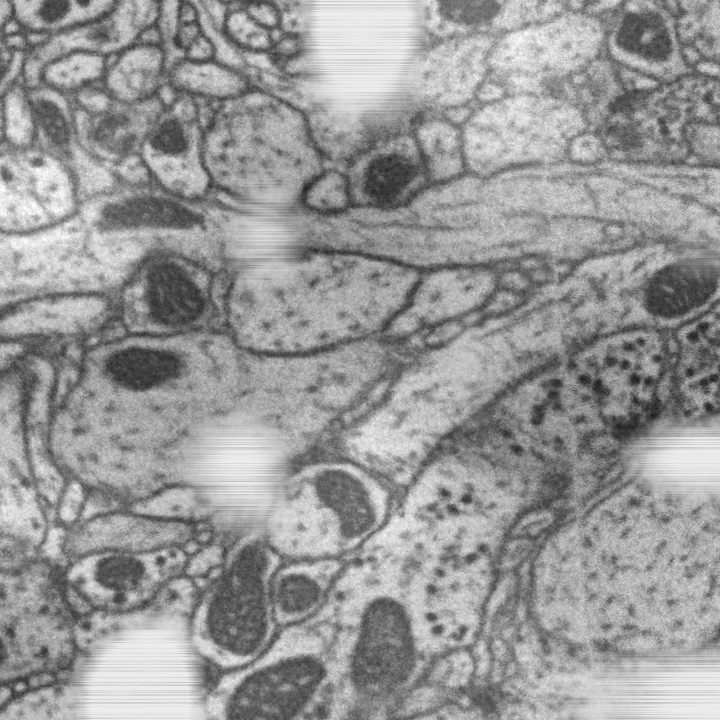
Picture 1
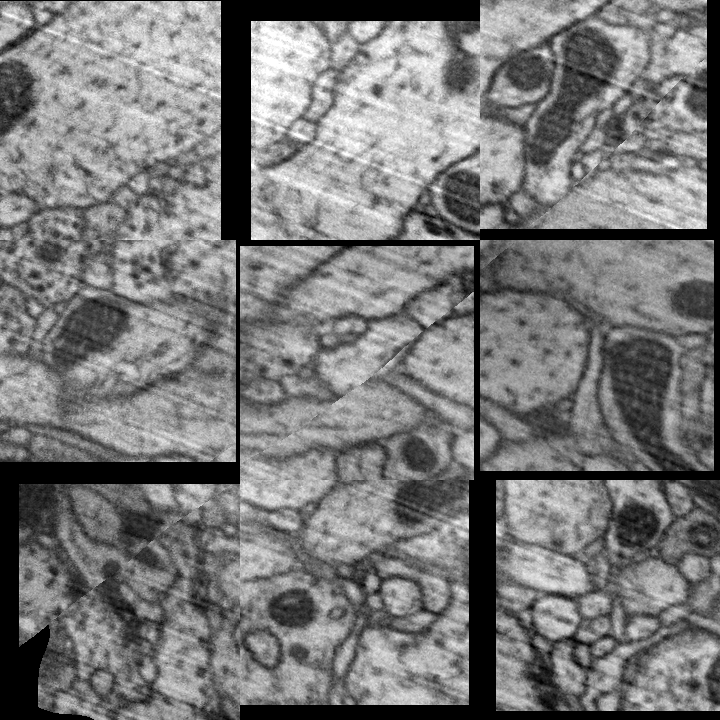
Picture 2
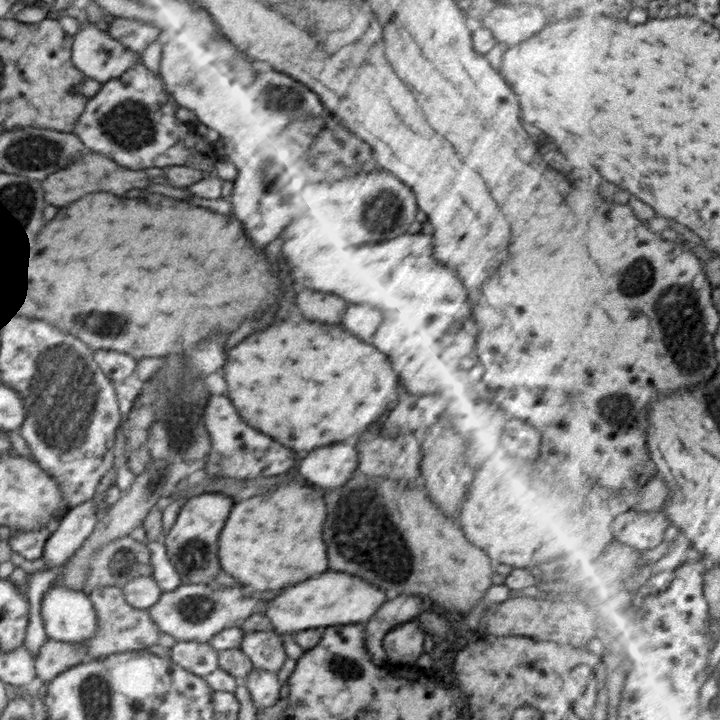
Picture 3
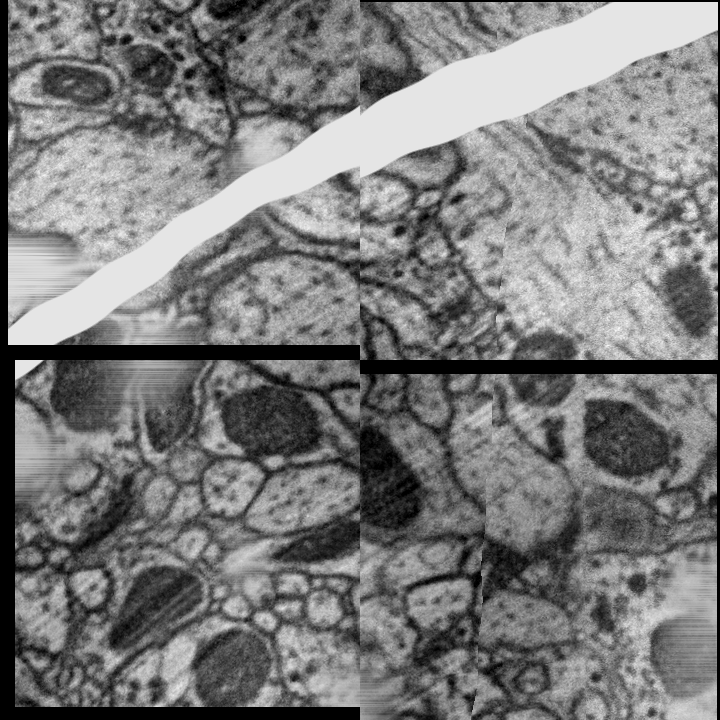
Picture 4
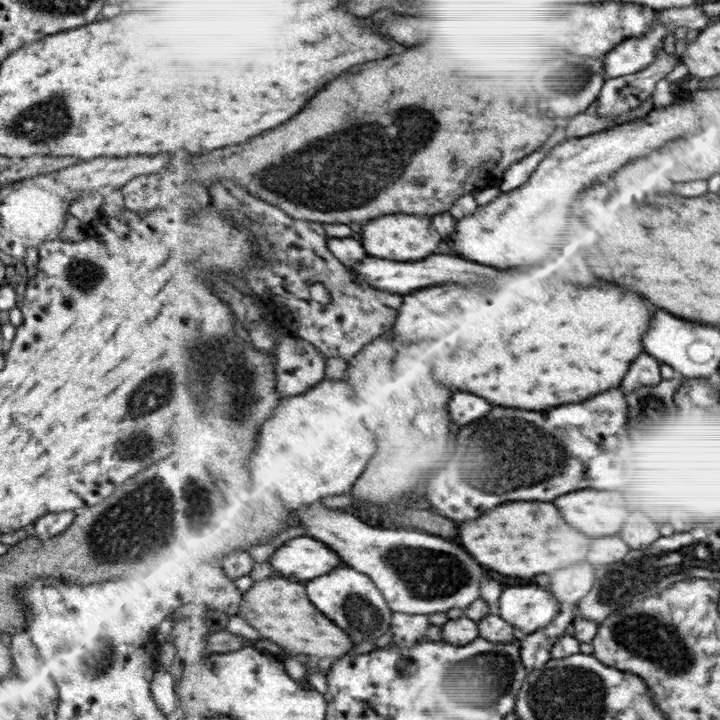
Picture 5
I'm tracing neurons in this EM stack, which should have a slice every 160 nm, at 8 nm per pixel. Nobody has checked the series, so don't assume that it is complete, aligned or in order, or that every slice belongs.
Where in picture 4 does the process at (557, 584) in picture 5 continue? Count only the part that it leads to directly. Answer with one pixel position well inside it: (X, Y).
(257, 588)

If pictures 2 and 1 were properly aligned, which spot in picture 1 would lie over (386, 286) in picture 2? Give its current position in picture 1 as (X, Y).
(409, 384)

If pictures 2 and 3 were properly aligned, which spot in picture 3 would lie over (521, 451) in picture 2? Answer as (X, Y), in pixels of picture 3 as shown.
(295, 491)

